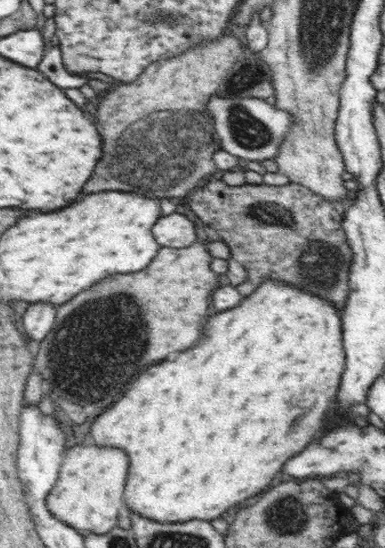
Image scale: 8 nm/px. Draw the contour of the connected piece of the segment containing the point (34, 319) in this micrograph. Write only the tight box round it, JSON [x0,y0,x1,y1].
[22,303,56,341]

